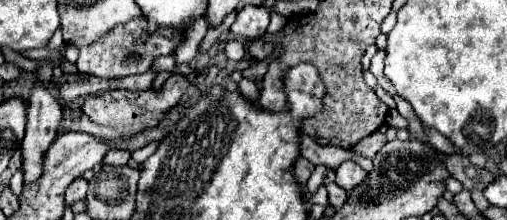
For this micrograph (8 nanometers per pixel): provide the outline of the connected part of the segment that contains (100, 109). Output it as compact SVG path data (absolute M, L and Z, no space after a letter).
M174 73L164 85L162 89L154 91L154 89L146 89L146 91L124 91L124 89L116 89L116 91L106 91L104 95L100 97L92 97L92 99L86 99L84 101L84 115L94 121L94 123L100 123L104 127L116 127L120 131L120 137L126 139L130 135L136 135L138 131L142 129L148 129L148 127L156 127L164 115L180 101L180 97L184 95L188 87L188 81L186 77Z

